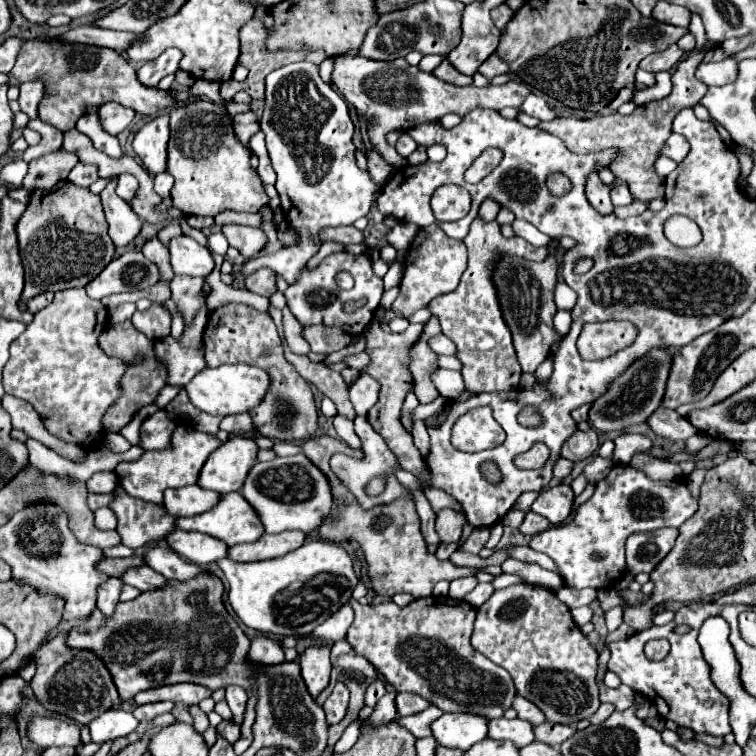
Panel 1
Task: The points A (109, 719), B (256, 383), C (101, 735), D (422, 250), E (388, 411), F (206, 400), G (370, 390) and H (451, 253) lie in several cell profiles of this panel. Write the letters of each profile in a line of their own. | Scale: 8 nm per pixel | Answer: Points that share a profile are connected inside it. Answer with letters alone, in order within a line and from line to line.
A C
B F
D H
E
G

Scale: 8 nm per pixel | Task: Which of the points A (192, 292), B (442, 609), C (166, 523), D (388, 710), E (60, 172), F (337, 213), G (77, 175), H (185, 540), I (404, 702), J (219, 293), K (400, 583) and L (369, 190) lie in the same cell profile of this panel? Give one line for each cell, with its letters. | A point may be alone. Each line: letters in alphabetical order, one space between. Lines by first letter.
A
B
C
D
E
F L
G
H
I
J
K

